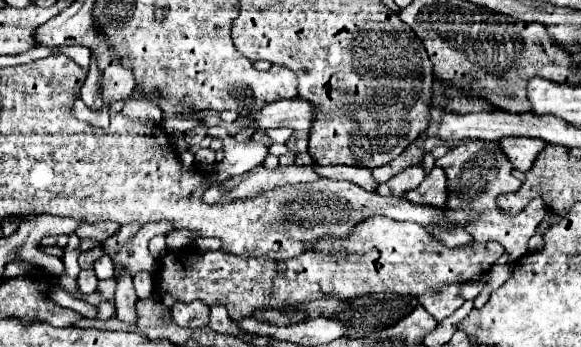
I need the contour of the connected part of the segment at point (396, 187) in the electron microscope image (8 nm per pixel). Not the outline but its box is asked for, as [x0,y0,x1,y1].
[377,166,425,196]

